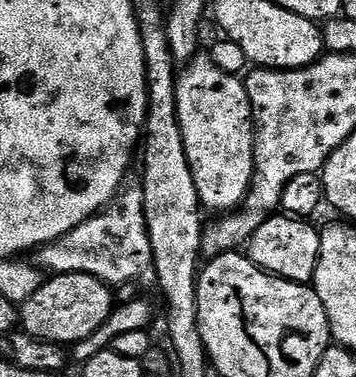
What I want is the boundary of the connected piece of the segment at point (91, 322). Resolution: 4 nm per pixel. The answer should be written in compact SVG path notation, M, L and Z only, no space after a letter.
M56 274L47 277L38 291L20 306L20 326L23 331L45 342L73 344L92 336L115 309L111 287L91 274Z

